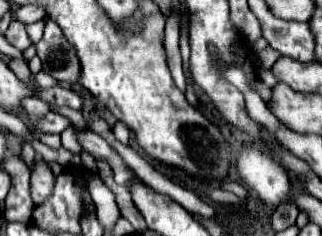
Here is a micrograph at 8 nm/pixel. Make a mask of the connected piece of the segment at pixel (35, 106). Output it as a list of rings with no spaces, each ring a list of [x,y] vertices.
[[[28,97],[22,101],[22,109],[30,115],[30,117],[38,117],[44,115],[48,111],[48,105],[44,101],[38,101],[36,97]]]

